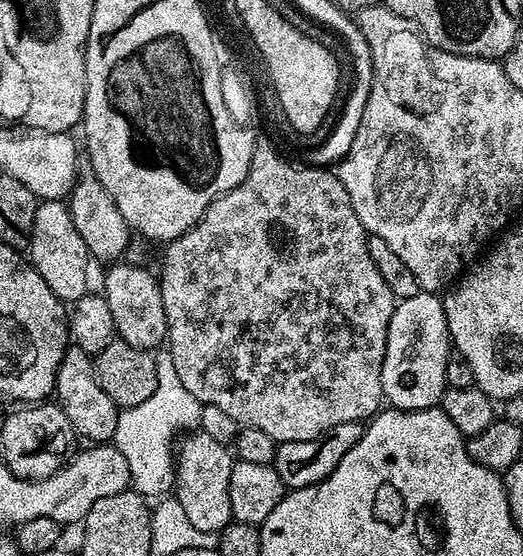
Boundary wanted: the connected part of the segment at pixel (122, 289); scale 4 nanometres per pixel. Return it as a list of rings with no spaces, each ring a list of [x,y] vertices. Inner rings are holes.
[[[122,259],[110,264],[105,273],[105,289],[103,295],[107,299],[107,308],[111,310],[111,319],[115,319],[116,336],[120,340],[131,343],[131,347],[139,347],[150,351],[156,350],[157,344],[166,340],[167,315],[163,311],[163,295],[158,274],[141,265],[128,265]]]

